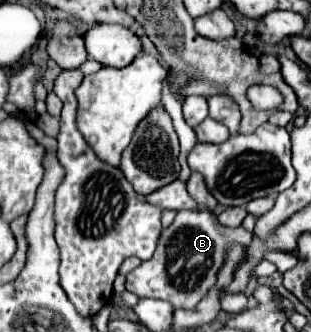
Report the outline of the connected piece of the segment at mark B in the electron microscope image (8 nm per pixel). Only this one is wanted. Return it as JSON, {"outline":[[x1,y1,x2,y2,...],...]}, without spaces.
{"outline":[[181,210,177,212,173,224,161,232,153,258,141,262,141,266,125,276,125,288,141,298,167,300,173,304,173,308,195,308,207,290,215,284,217,270,225,260,227,248,233,242,249,244,251,240,253,234,243,226,231,230,219,226,209,210]]}

